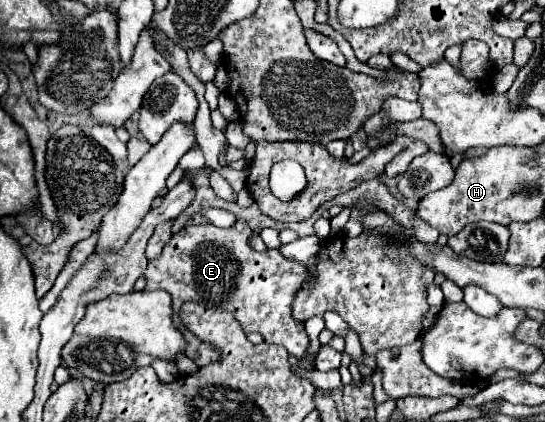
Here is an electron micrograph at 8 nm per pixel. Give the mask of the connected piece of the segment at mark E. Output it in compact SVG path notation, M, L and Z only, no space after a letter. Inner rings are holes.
M242 219L230 229L186 225L180 233L172 235L156 259L148 261L144 271L146 291L164 289L170 293L176 317L184 301L222 307L238 319L246 333L256 331L264 337L264 343L284 345L290 355L304 357L308 335L304 323L292 317L292 301L304 281L306 269L296 261L284 259L276 249L264 253L254 251L248 243L250 233L252 229Z

